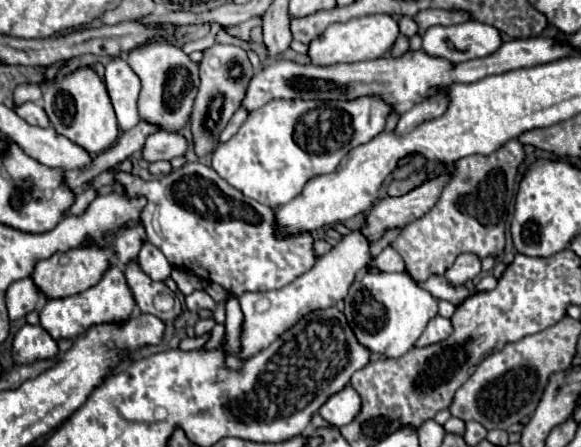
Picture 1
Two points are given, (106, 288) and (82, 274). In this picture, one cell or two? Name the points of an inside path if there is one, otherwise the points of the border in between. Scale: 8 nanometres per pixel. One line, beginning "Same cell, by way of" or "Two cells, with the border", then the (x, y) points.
Two cells, with the border (45, 300), (60, 300), (60, 298), (70, 297), (71, 295), (86, 291), (89, 287), (96, 285), (100, 281), (100, 278), (105, 274), (110, 265)

